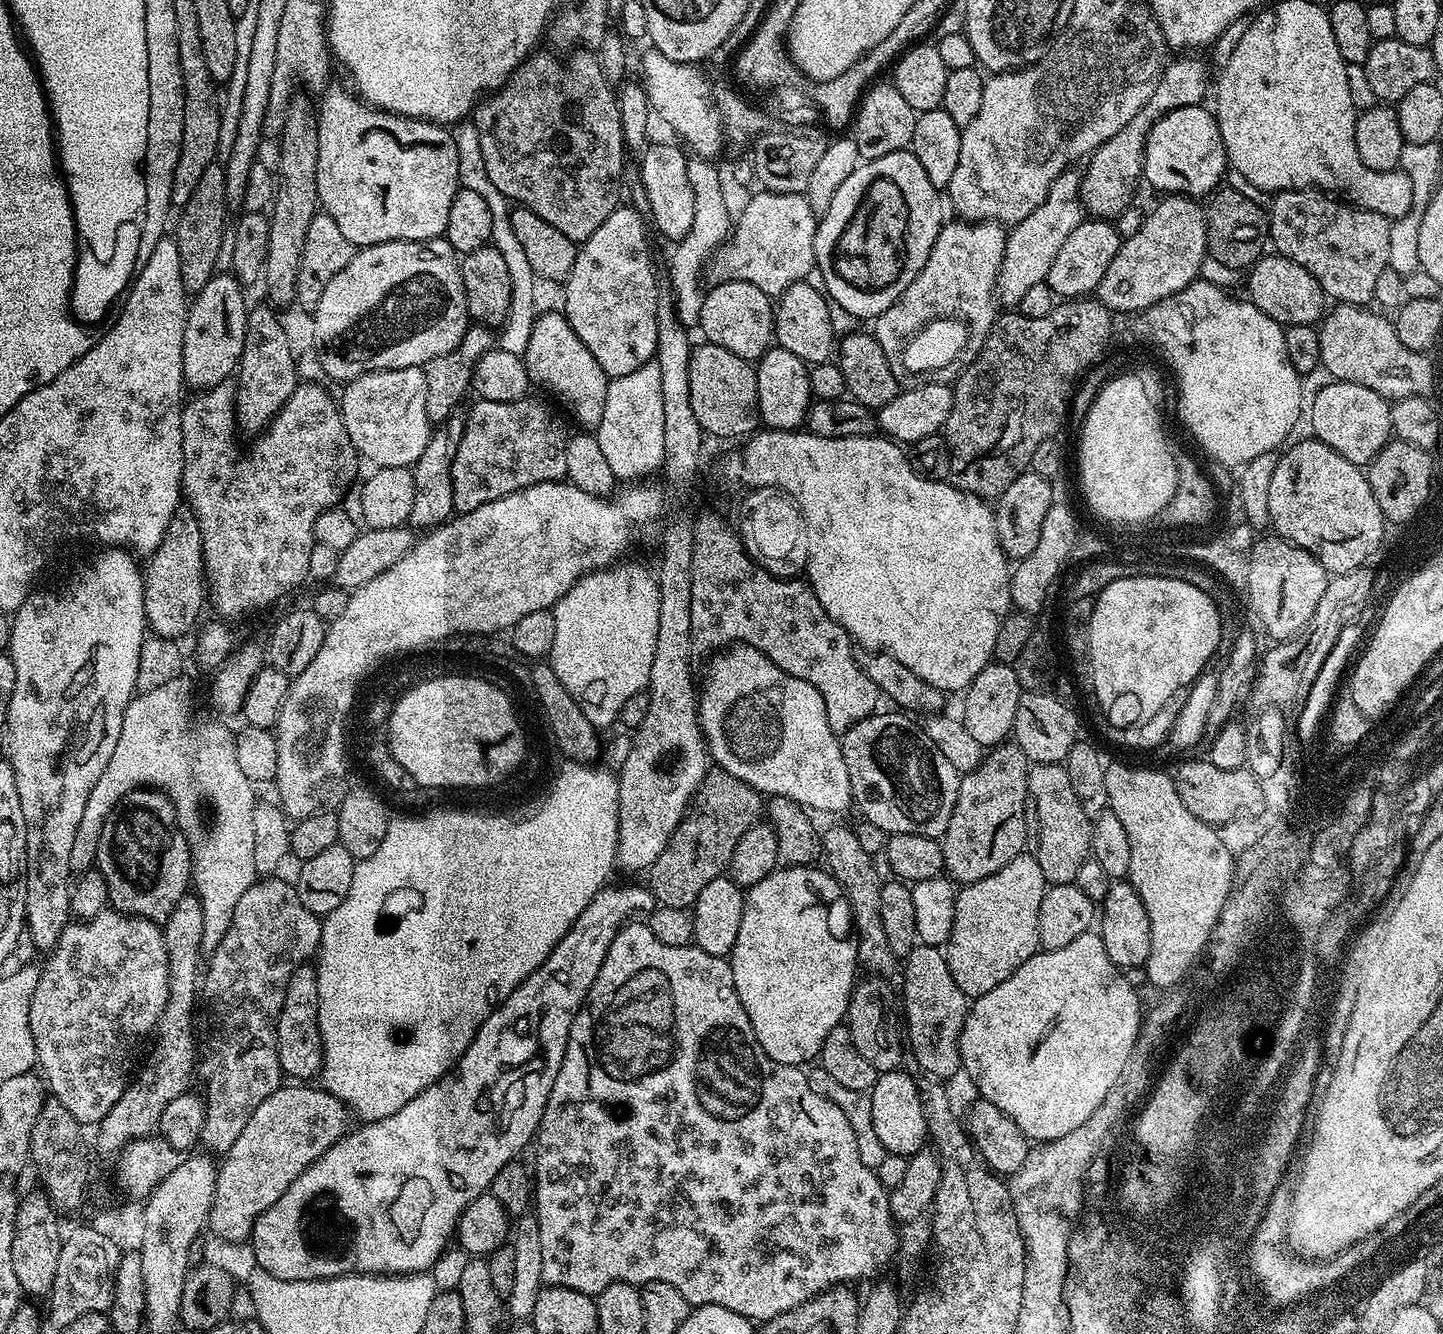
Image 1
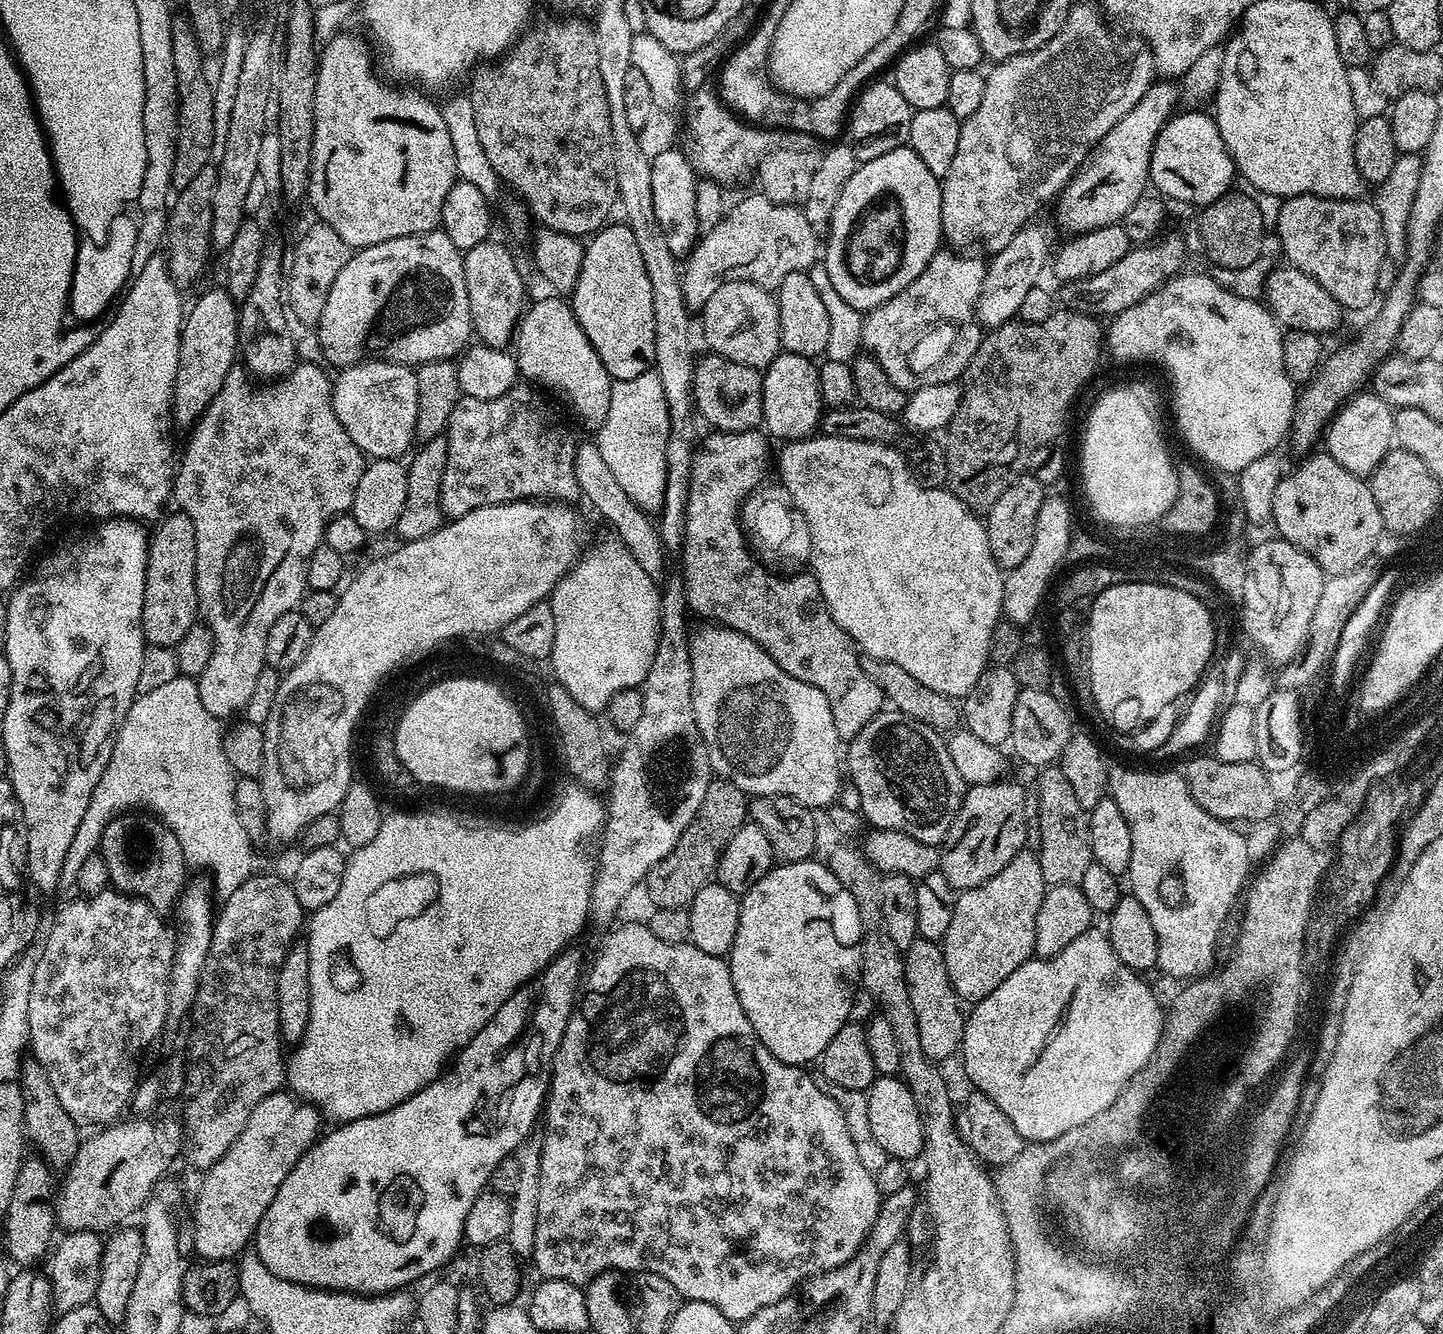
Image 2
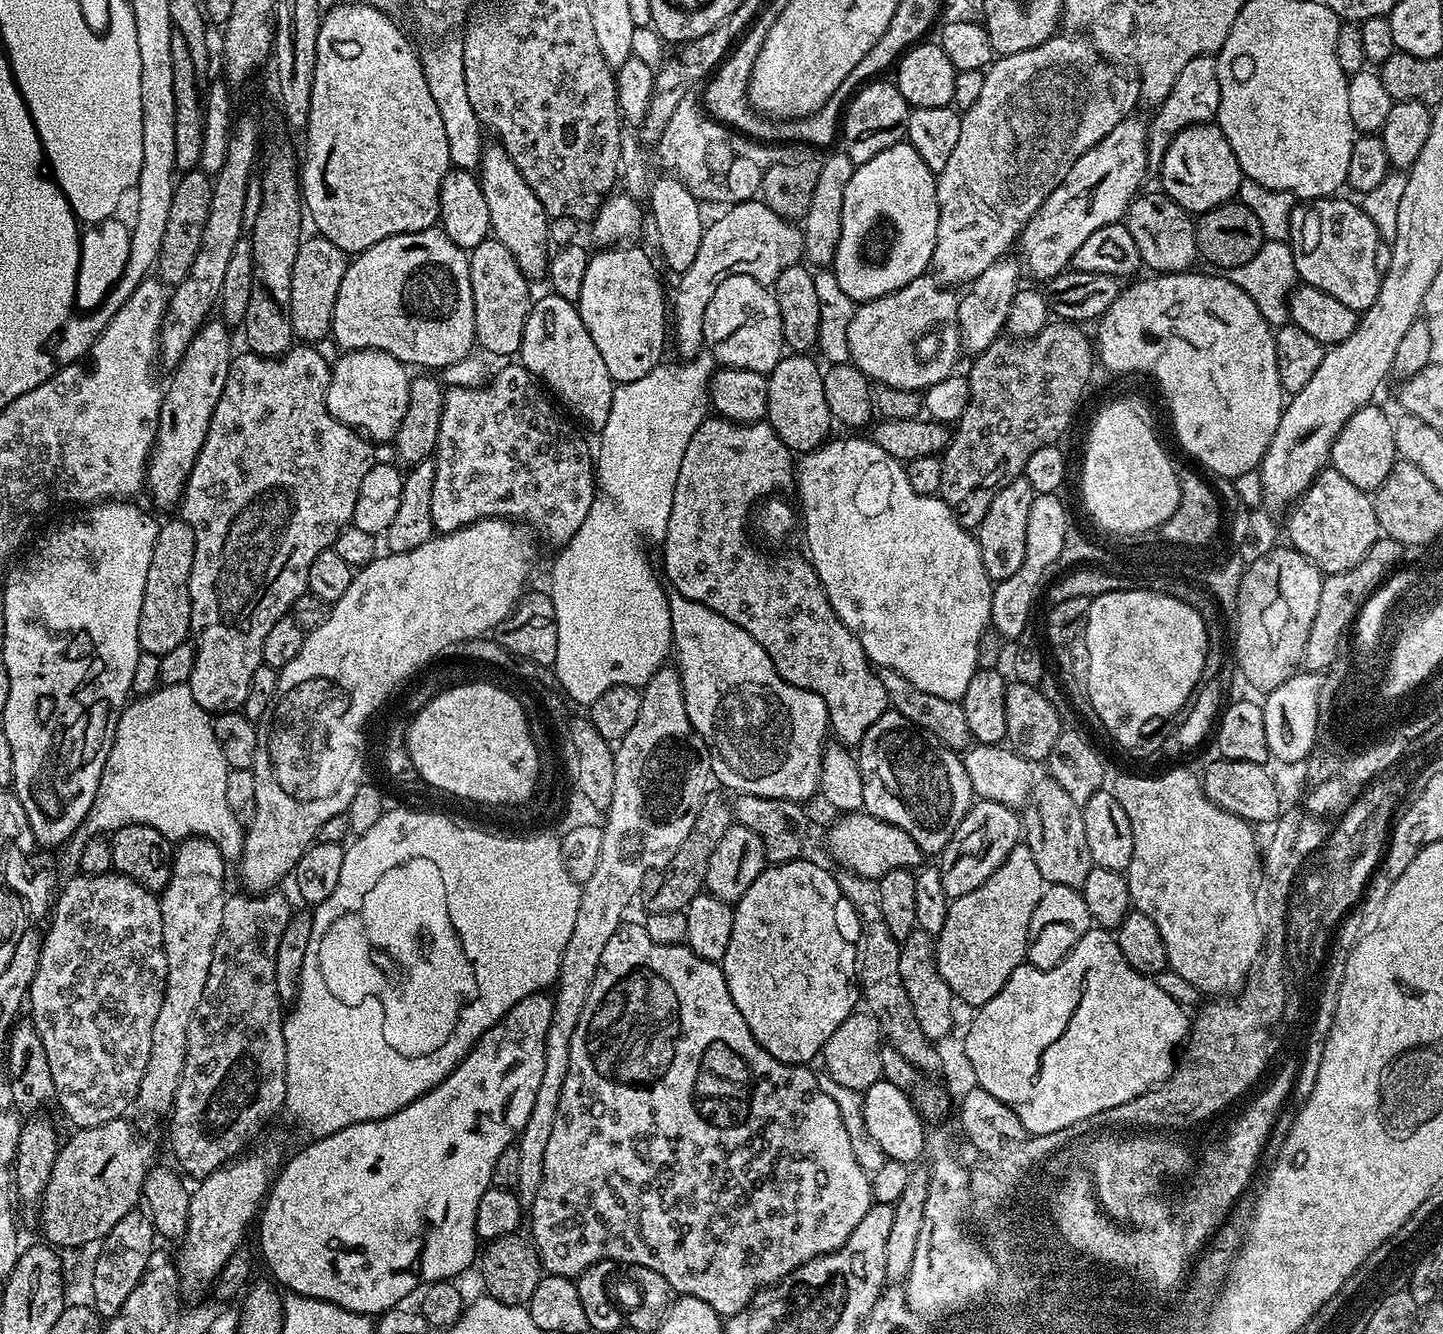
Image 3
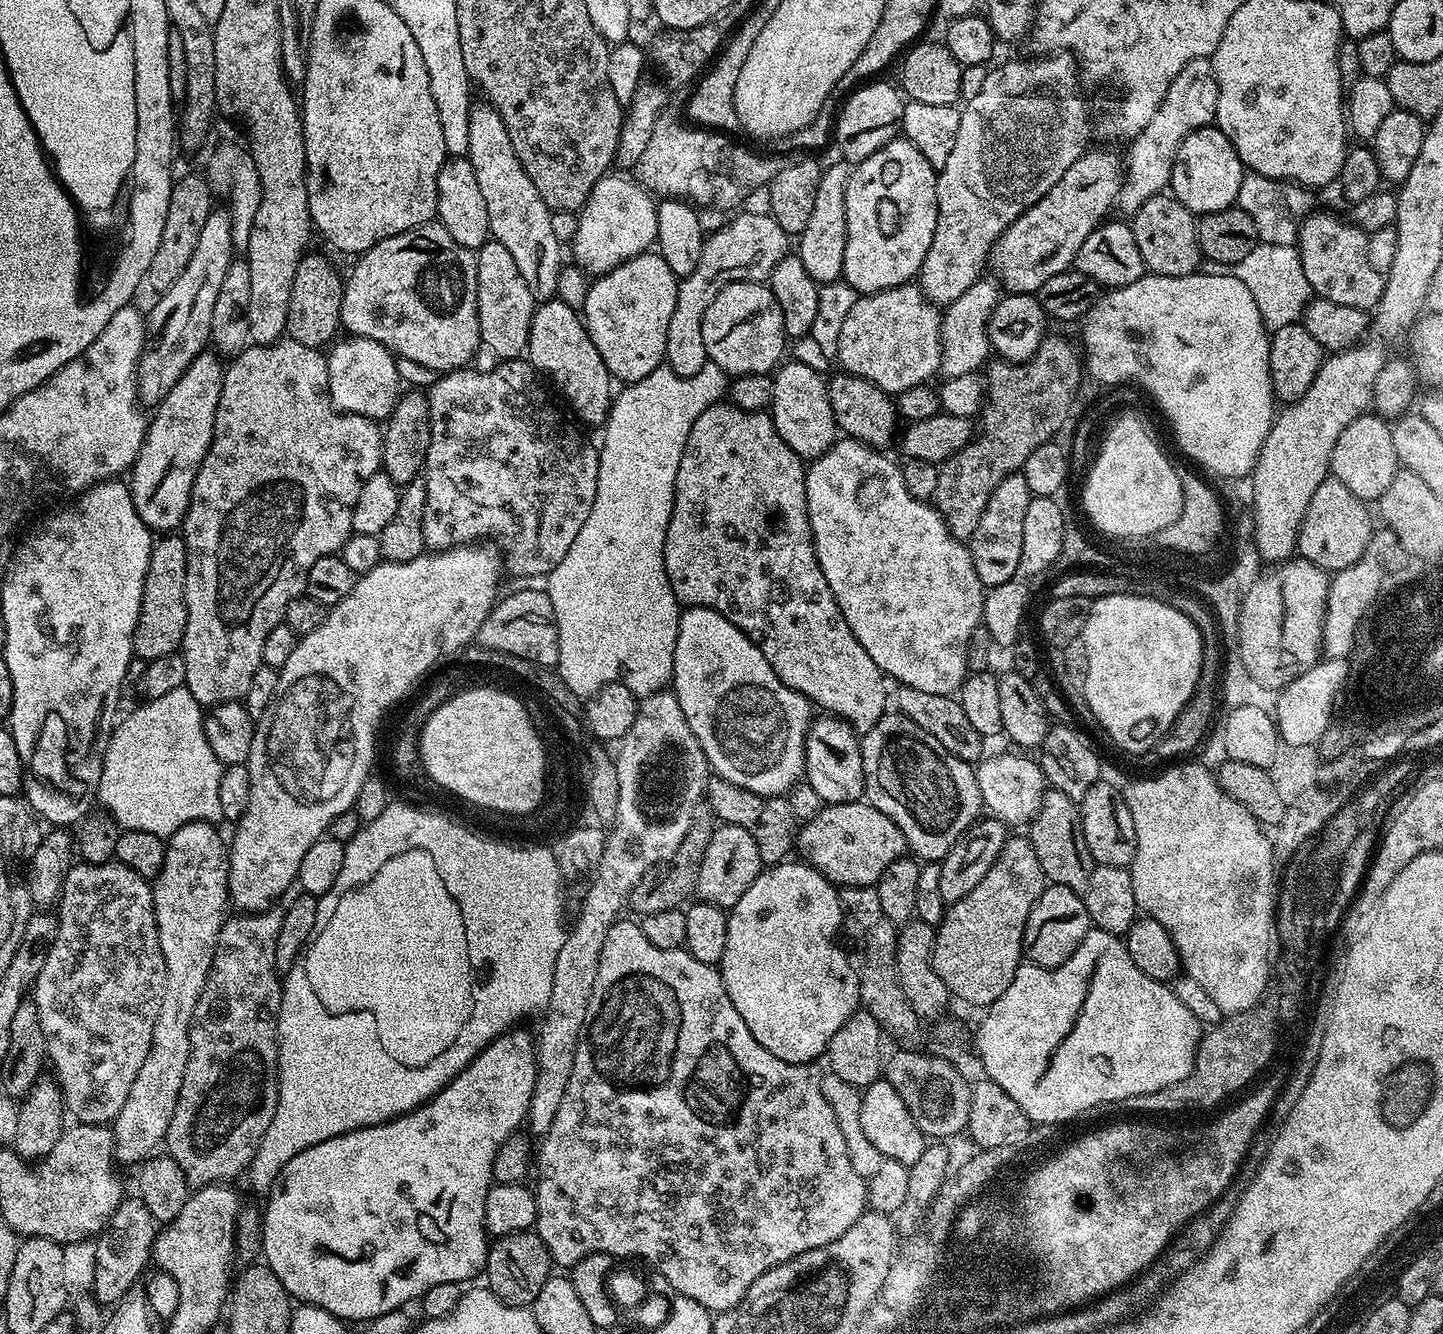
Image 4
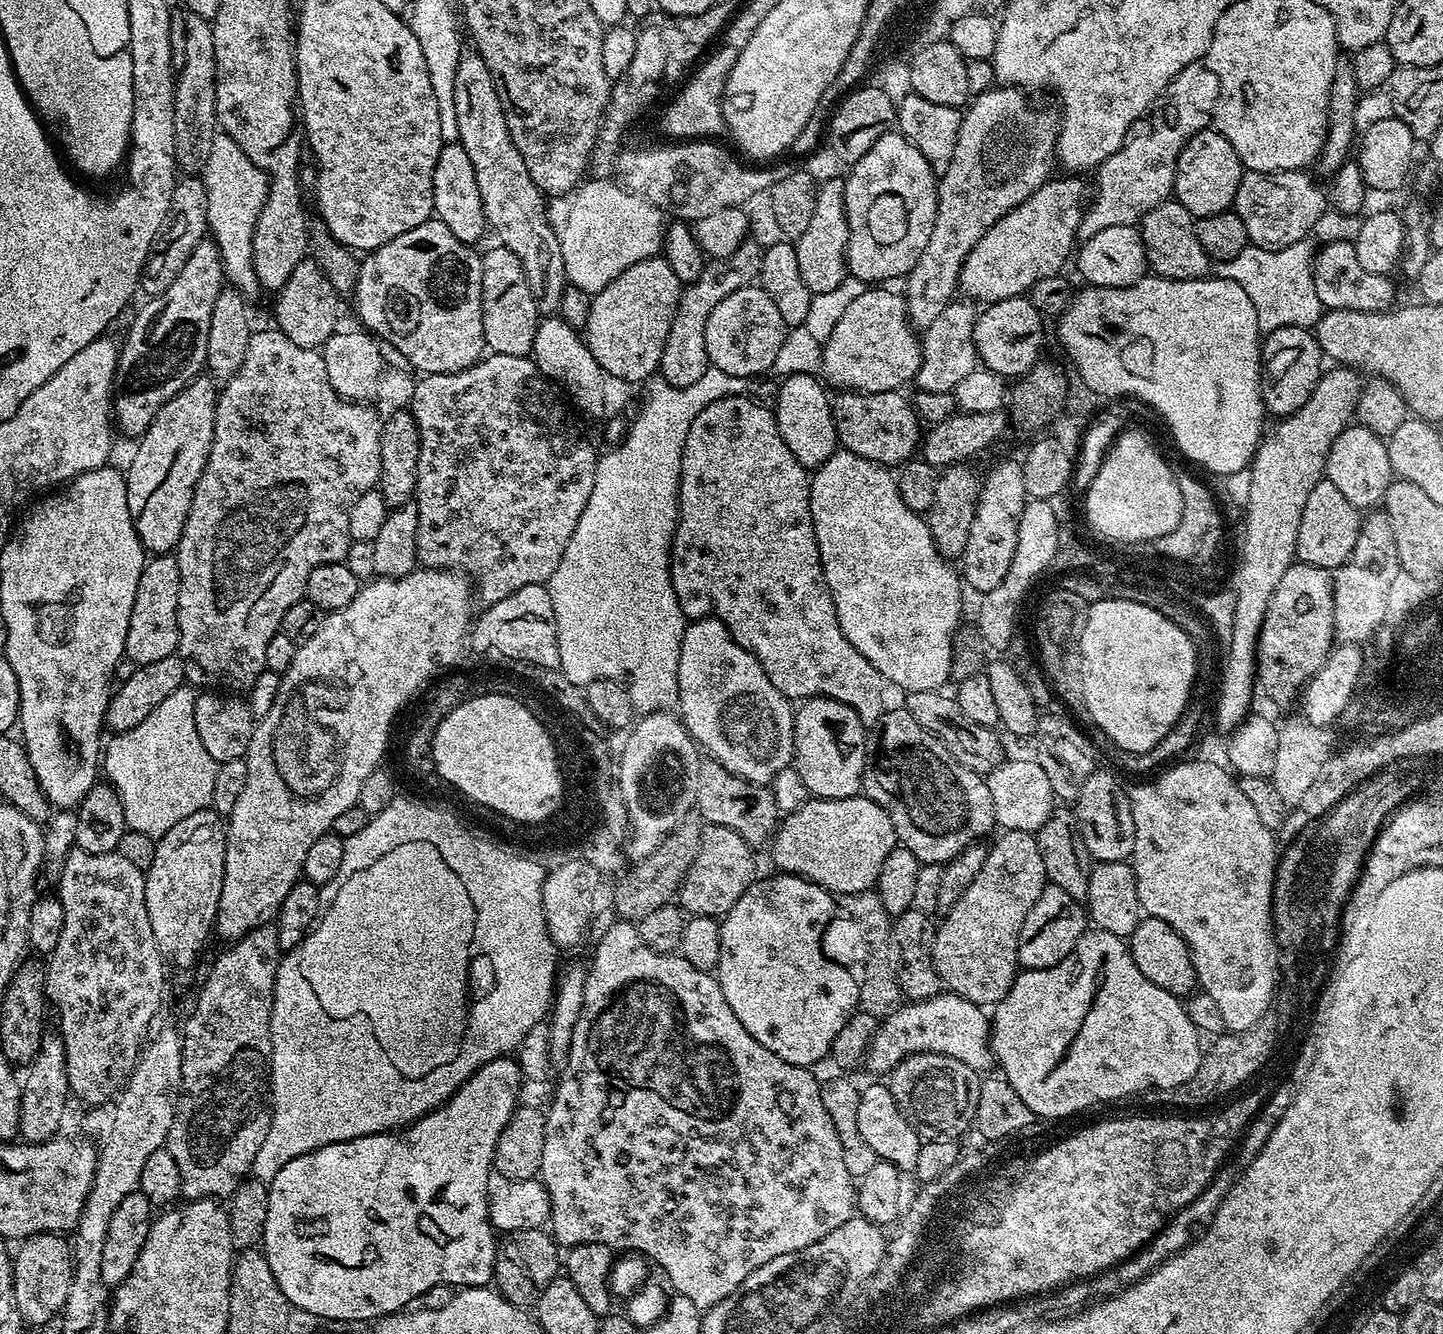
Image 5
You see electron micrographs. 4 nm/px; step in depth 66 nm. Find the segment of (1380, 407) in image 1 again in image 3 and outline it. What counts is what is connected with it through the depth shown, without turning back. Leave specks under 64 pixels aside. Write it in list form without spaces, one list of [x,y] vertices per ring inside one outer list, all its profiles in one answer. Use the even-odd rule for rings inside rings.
[[[1373,402],[1360,408],[1342,426],[1338,438],[1332,447],[1331,468],[1351,484],[1358,486],[1358,490],[1369,494],[1386,482],[1390,470],[1398,463],[1396,456],[1396,432],[1392,429],[1392,420],[1379,408],[1379,403]]]

